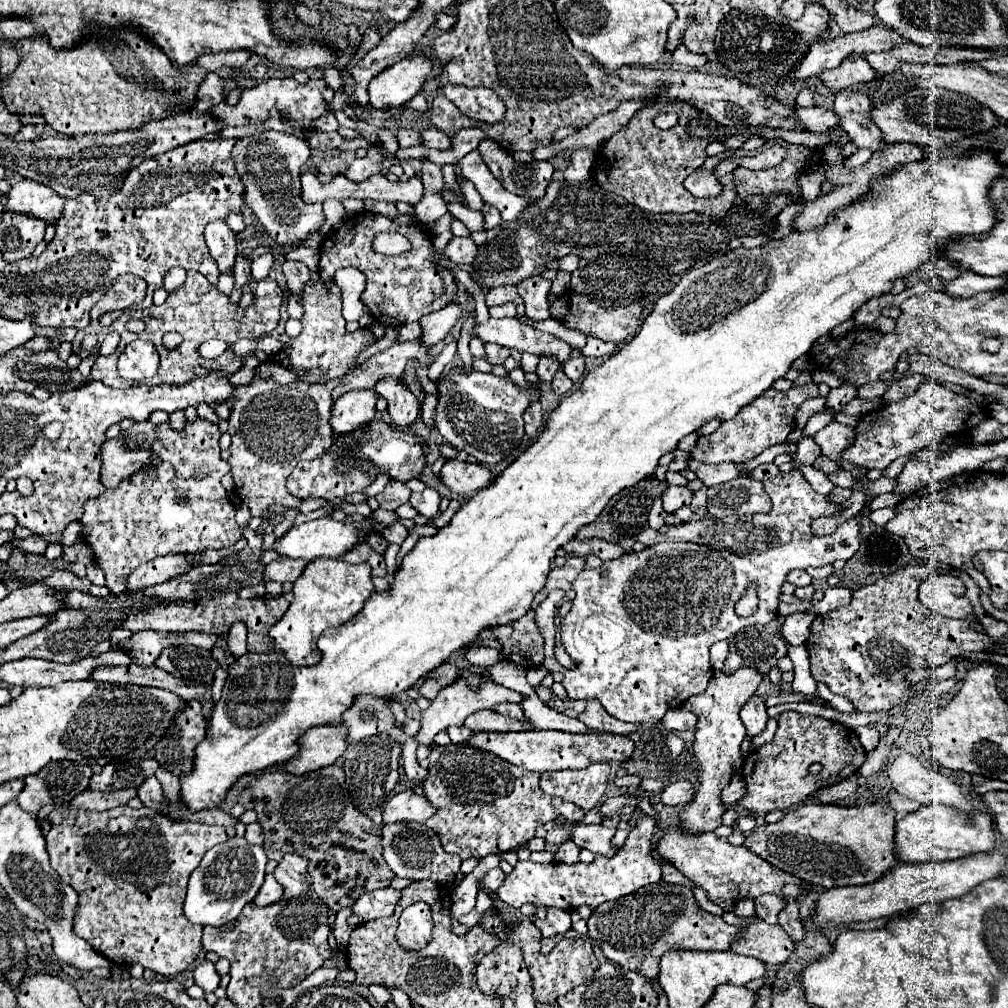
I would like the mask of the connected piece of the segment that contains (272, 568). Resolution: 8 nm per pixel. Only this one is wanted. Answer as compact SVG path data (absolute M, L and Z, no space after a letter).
M280 558L272 564L266 564L264 570L264 580L276 580L276 582L296 582L304 568L308 566L308 560L288 560L288 558Z

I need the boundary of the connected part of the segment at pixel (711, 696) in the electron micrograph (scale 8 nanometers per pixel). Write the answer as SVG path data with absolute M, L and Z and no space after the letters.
M752 668L736 670L736 674L724 674L720 670L720 672L714 672L714 676L708 682L708 688L702 694L690 696L684 702L684 708L698 716L698 726L694 734L696 736L694 754L700 762L700 788L694 802L690 802L680 814L682 828L690 832L708 832L722 824L724 804L720 800L720 792L730 782L730 768L734 764L742 764L742 758L744 758L740 752L740 744L746 736L746 730L738 712L744 706L744 702L756 692L762 678L764 676Z

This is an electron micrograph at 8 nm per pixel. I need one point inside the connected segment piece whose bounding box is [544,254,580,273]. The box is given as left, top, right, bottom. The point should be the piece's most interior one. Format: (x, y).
(570, 262)

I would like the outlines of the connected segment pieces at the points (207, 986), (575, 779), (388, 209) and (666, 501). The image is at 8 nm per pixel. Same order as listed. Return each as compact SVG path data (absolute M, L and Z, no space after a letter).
M202 960L196 968L194 968L194 982L204 988L206 992L214 992L220 986L220 974L214 968L214 962L210 960Z
M604 762L592 764L584 770L558 770L540 776L540 788L546 794L558 796L582 810L594 808L606 792L610 766Z
M368 199L364 201L364 204L366 211L380 213L386 217L390 217L391 219L394 219L397 216L397 210L395 206L396 203L384 201L378 203Z
M670 486L664 494L662 494L662 504L666 512L674 512L682 506L690 506L692 498L694 498L694 490L690 490L688 486Z

